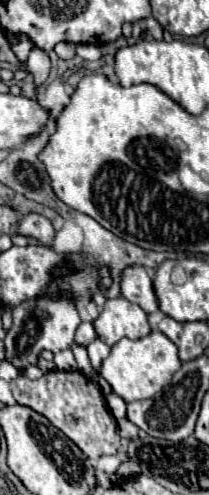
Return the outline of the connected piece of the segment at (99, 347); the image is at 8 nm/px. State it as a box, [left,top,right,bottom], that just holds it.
[88,339,110,369]

